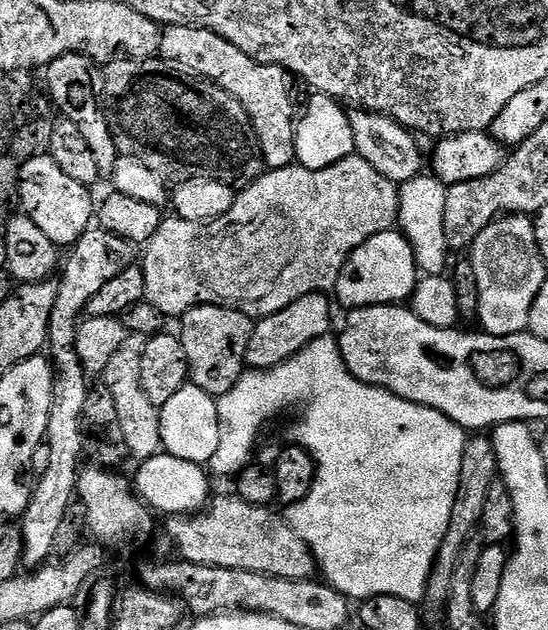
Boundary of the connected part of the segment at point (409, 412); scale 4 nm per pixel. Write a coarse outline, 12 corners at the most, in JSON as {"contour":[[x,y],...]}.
{"contour":[[334,336],[220,396],[211,475],[302,406],[285,511],[347,598],[425,599],[467,431]]}

